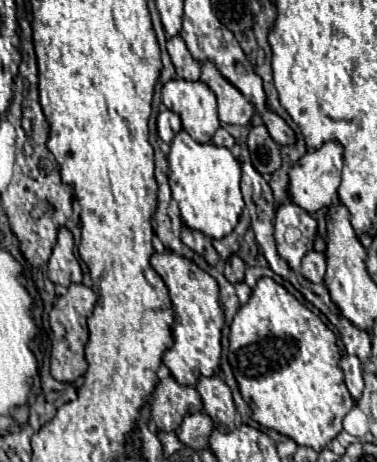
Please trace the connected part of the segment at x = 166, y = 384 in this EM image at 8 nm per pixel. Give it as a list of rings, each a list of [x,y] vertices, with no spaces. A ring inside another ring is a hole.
[[[172,376],[160,380],[150,402],[150,418],[160,432],[176,432],[184,416],[200,410],[200,394],[190,386],[180,386]]]

